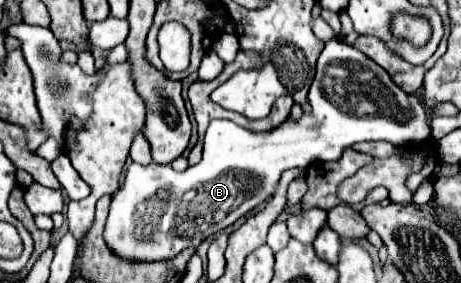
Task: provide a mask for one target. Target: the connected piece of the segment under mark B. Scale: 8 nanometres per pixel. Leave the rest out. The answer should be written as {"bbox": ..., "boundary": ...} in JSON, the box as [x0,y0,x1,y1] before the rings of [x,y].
{"bbox":[104,38,430,260],"boundary":[[[332,38],[324,44],[318,58],[316,76],[310,86],[310,114],[298,120],[288,118],[278,128],[270,132],[250,132],[240,128],[230,120],[212,120],[206,136],[218,136],[218,158],[206,154],[196,166],[184,172],[172,170],[172,166],[150,162],[148,166],[130,162],[122,188],[112,196],[110,214],[104,230],[104,240],[114,254],[128,260],[168,260],[174,258],[188,246],[198,246],[204,238],[228,228],[238,218],[246,216],[258,204],[272,198],[274,188],[288,168],[308,168],[314,162],[336,162],[346,148],[364,140],[386,140],[390,144],[402,146],[412,142],[422,142],[430,136],[428,110],[422,96],[412,96],[400,90],[388,72],[384,72],[376,62],[366,58],[362,52],[354,50],[350,44]]]}

